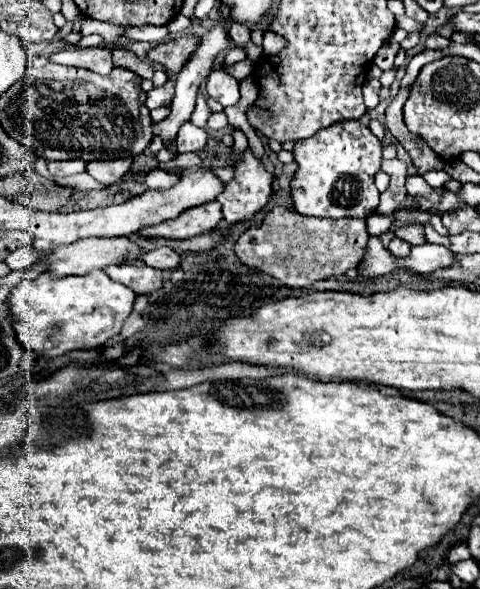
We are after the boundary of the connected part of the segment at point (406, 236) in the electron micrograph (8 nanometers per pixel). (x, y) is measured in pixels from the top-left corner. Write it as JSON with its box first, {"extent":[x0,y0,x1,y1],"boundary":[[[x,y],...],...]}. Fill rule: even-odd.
{"extent":[395,224,427,246],"boundary":[[[405,224],[405,226],[397,226],[395,228],[395,236],[417,246],[417,244],[427,244],[425,240],[425,230],[421,224]]]}

